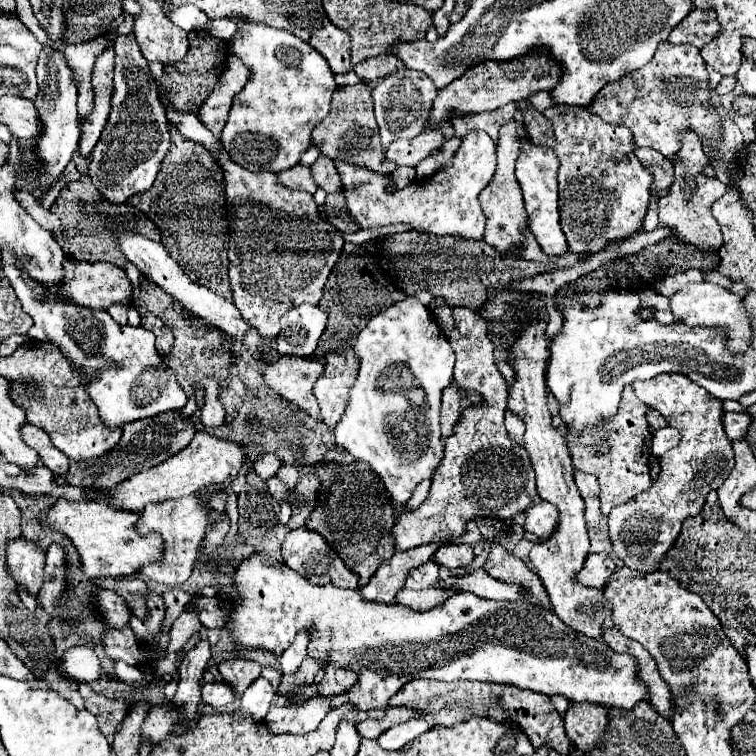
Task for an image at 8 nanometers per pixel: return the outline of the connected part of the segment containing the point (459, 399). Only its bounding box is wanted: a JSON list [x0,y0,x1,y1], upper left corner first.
[440,383,466,438]

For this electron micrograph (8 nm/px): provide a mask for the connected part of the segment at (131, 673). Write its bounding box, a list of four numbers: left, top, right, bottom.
[116,661,144,681]

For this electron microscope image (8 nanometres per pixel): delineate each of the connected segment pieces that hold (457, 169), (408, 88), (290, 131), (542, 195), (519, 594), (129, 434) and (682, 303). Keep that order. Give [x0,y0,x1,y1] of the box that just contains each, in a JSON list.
[[336,131,496,239],[372,67,438,151],[222,21,336,173],[518,135,568,255],[442,569,524,601],[66,409,196,489],[670,283,752,353]]

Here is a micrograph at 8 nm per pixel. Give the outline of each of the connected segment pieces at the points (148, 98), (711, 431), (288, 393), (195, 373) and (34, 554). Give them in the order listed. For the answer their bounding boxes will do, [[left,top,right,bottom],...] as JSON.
[[90,35,170,203],[608,373,734,575],[262,357,322,421],[136,277,230,407],[6,539,46,595]]

